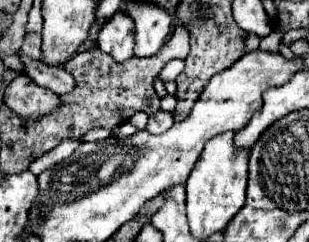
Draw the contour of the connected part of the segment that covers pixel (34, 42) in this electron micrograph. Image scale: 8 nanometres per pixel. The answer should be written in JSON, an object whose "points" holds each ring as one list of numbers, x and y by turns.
{"points":[[25,33,21,51,33,59,41,59,41,35,39,33]]}

